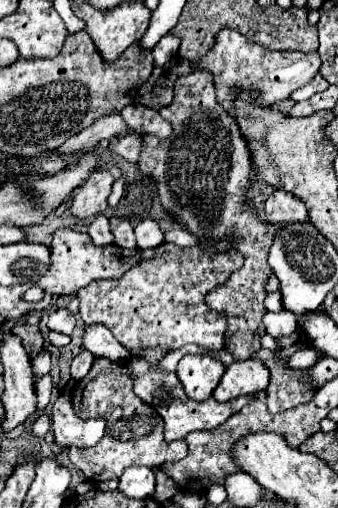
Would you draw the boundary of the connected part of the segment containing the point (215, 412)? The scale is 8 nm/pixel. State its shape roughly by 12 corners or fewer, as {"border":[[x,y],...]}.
{"border":[[127,361],[135,395],[165,421],[165,439],[213,429],[251,397],[193,401],[173,371]]}

